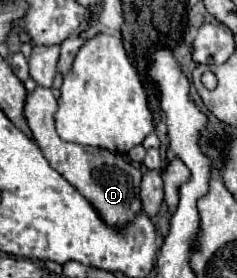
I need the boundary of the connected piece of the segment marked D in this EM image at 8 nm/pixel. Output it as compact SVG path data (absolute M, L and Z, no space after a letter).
M37 86L35 92L27 96L25 118L29 122L29 128L33 130L37 146L43 150L49 164L91 202L91 206L99 212L101 220L109 228L121 230L127 222L135 218L137 212L143 210L143 204L139 198L139 184L141 184L139 168L127 162L121 154L61 140L55 130L55 112L57 112L57 100L49 88Z

